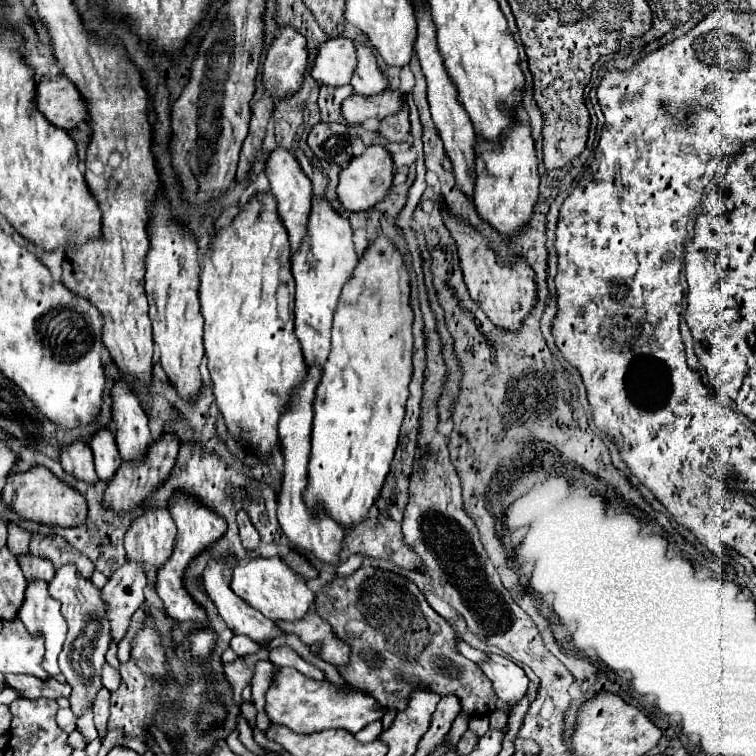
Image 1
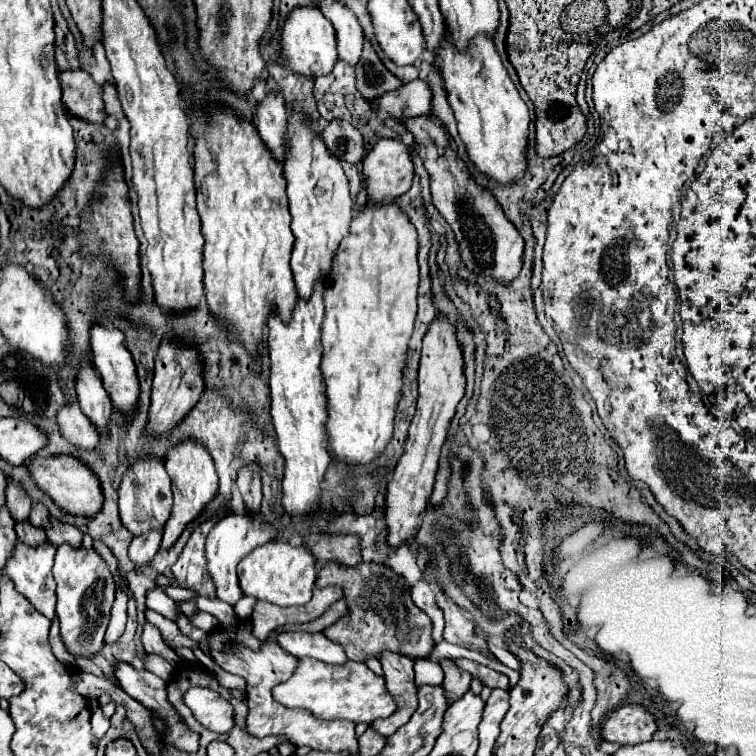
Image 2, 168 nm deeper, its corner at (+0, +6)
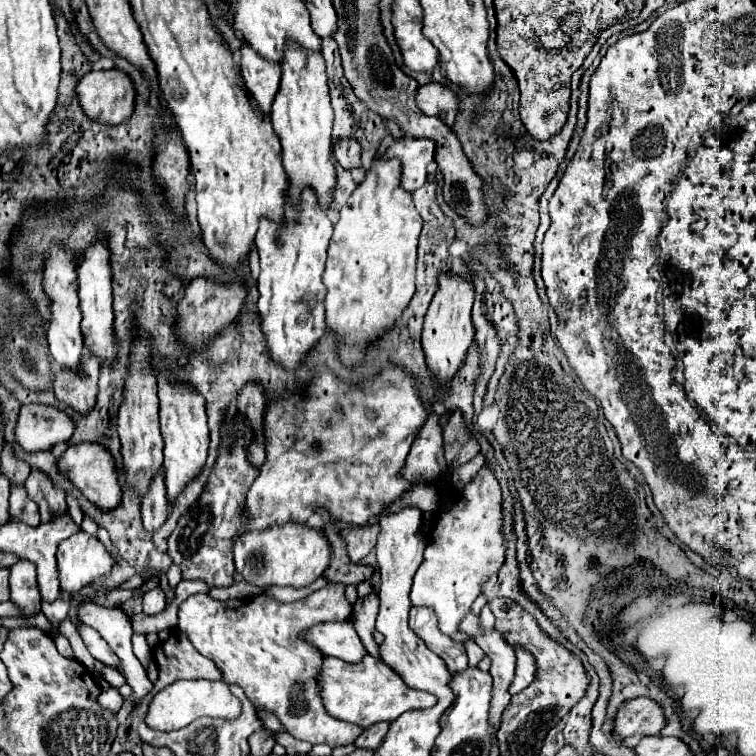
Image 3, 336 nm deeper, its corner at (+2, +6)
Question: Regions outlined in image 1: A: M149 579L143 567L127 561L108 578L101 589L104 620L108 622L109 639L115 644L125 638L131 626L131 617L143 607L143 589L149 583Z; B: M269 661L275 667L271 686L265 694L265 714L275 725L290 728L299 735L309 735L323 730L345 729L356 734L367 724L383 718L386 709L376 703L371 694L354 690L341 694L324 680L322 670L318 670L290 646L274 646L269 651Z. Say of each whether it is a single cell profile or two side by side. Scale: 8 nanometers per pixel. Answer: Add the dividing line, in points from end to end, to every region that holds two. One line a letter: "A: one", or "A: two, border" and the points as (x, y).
A: one
B: two, border (275, 668), (278, 666), (289, 666), (307, 677), (318, 680), (323, 679)

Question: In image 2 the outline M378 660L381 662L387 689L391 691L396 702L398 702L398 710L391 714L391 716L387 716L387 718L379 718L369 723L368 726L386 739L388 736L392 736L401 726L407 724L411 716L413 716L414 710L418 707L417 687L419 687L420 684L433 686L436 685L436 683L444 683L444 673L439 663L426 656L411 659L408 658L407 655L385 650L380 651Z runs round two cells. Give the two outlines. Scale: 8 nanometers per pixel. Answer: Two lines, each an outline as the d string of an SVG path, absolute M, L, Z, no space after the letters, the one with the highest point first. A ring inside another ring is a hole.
M385 650L380 651L378 660L381 662L387 689L398 702L398 710L387 718L379 718L369 723L368 726L386 739L409 722L418 707L418 696L414 679L414 659Z
M426 656L414 659L414 679L416 687L420 684L429 684L431 686L436 683L444 683L443 669L435 660L431 660Z

